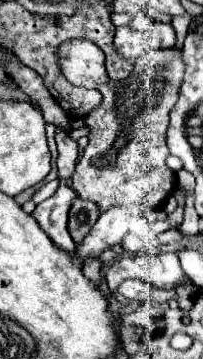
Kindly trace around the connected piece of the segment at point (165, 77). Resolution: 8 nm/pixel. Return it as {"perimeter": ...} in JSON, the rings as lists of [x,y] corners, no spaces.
{"perimeter":[[[73,40],[61,48],[61,70],[65,78],[71,84],[85,84],[91,88],[95,84],[101,94],[103,102],[99,108],[91,110],[85,118],[85,124],[89,126],[89,144],[83,150],[81,160],[77,162],[75,174],[73,174],[73,190],[79,194],[83,200],[91,200],[99,206],[99,212],[107,212],[107,208],[121,206],[125,212],[125,224],[127,224],[127,234],[121,241],[121,246],[126,252],[144,254],[148,250],[157,250],[161,247],[158,236],[149,235],[146,232],[148,224],[166,218],[175,209],[175,200],[172,198],[172,191],[175,190],[177,178],[165,164],[169,156],[169,148],[165,144],[165,132],[169,126],[169,112],[177,104],[177,94],[183,84],[185,76],[185,62],[183,62],[183,52],[181,48],[165,48],[165,50],[153,50],[143,54],[135,62],[135,70],[131,72],[129,78],[119,82],[113,82],[105,74],[103,66],[103,52],[89,40]]]}

